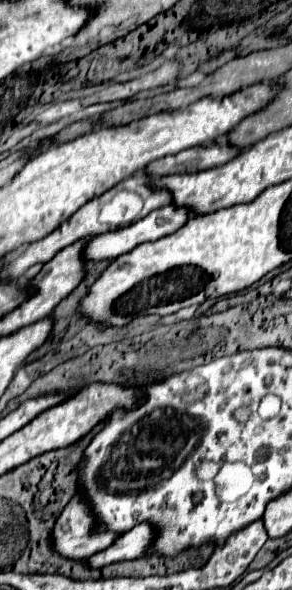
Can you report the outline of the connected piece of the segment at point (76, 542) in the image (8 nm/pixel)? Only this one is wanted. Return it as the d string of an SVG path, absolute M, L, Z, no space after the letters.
M73 499L55 521L49 535L49 547L65 559L87 559L107 549L117 539L113 533L89 533L89 525L93 525L89 509Z

